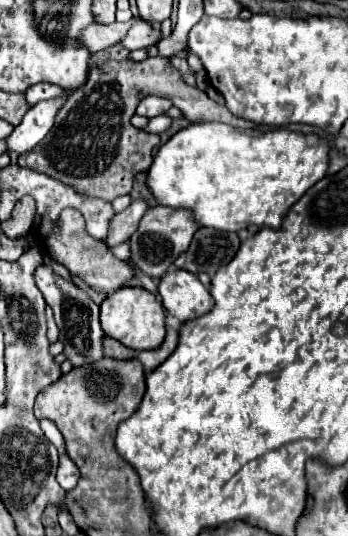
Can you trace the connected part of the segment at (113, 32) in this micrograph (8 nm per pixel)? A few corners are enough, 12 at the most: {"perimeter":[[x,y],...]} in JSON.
{"perimeter":[[134,20],[108,26],[90,24],[78,42],[92,54],[114,46]]}

